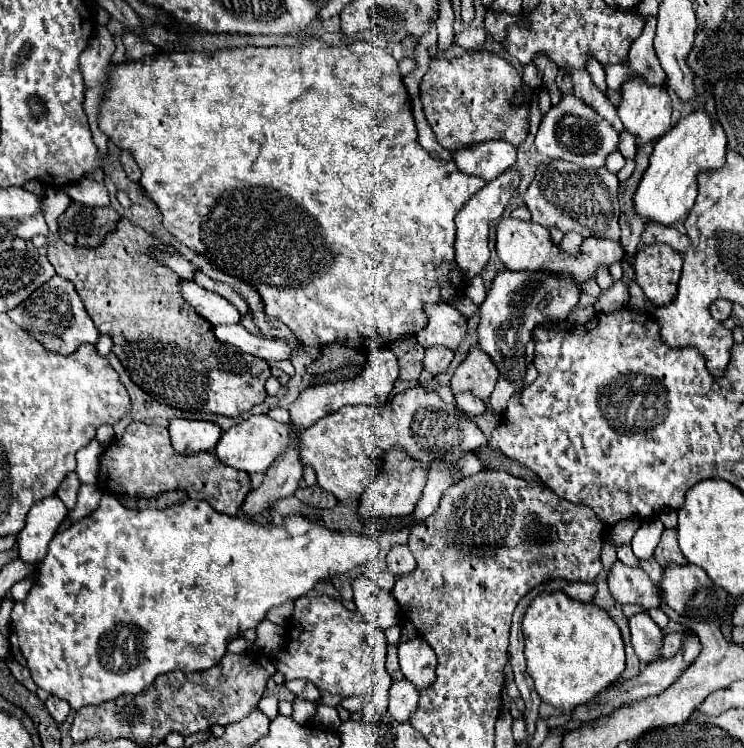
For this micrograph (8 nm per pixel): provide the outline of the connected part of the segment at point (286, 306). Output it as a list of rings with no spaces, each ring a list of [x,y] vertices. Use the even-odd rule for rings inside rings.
[[[310,39],[300,47],[224,49],[212,57],[202,53],[146,55],[138,61],[118,65],[114,77],[108,75],[108,91],[104,103],[100,105],[98,119],[100,129],[108,135],[108,139],[112,139],[118,147],[130,147],[142,171],[140,185],[160,207],[164,227],[180,243],[210,259],[214,267],[252,285],[262,299],[266,317],[286,323],[306,347],[324,347],[332,343],[348,347],[350,343],[352,349],[358,349],[366,343],[380,343],[380,349],[386,349],[394,341],[416,335],[424,329],[424,305],[450,303],[466,291],[466,281],[454,257],[454,217],[468,203],[468,199],[486,185],[486,181],[462,173],[454,161],[434,159],[424,147],[420,147],[410,95],[398,71],[398,63],[386,49],[374,45],[372,41],[356,41],[346,47],[328,47],[316,39]]]

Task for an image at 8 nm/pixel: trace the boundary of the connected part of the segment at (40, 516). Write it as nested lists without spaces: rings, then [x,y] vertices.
[[[58,497],[42,499],[30,509],[26,517],[26,527],[18,533],[20,561],[28,565],[38,565],[44,559],[44,553],[48,553],[48,543],[52,541],[66,513],[68,509]]]

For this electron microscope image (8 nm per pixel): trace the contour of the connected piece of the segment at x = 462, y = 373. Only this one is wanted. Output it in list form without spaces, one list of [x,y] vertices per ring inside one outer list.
[[[476,345],[470,349],[468,357],[458,365],[454,377],[450,379],[452,393],[472,393],[482,401],[490,399],[494,385],[498,381],[498,369],[492,359]]]

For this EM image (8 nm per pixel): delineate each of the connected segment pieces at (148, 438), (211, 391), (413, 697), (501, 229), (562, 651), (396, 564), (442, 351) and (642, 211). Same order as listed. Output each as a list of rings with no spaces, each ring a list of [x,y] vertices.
[[[130,423],[120,439],[112,439],[100,455],[98,489],[106,495],[130,495],[130,497],[158,497],[164,491],[186,491],[190,499],[208,501],[218,513],[236,517],[246,495],[252,491],[248,473],[226,467],[214,453],[198,453],[192,457],[180,457],[174,453],[166,427]]]
[[[122,217],[118,221],[118,227],[108,233],[104,243],[96,249],[72,247],[60,239],[52,241],[48,245],[48,261],[54,265],[60,277],[76,285],[76,291],[98,331],[112,335],[112,353],[122,361],[132,381],[140,385],[140,389],[144,389],[146,393],[152,393],[156,401],[164,401],[164,405],[176,407],[180,411],[206,411],[224,417],[238,417],[238,413],[246,413],[252,407],[264,403],[268,397],[264,385],[268,377],[272,377],[268,363],[264,359],[240,353],[232,345],[218,343],[214,339],[212,325],[180,297],[180,289],[176,285],[178,275],[148,257],[150,247],[158,247],[166,253],[176,253],[172,247],[162,245],[144,229],[132,225],[130,219]]]
[[[332,597],[296,599],[296,609],[288,627],[290,641],[276,657],[276,669],[282,671],[286,679],[308,679],[318,689],[332,695],[362,697],[364,705],[374,701],[378,707],[382,705],[387,709],[388,706],[388,715],[396,723],[410,721],[412,713],[418,709],[418,691],[406,679],[392,680],[385,667],[386,635],[360,615],[358,611],[348,611]]]
[[[502,219],[498,223],[498,229],[496,229],[496,251],[498,251],[498,257],[500,261],[504,263],[506,269],[512,269],[512,271],[546,271],[546,273],[552,273],[556,277],[560,275],[566,275],[570,277],[578,289],[582,289],[584,281],[588,279],[596,279],[596,273],[598,273],[598,267],[610,267],[612,263],[620,261],[624,251],[620,247],[618,241],[610,241],[610,239],[600,239],[600,237],[588,237],[584,239],[584,243],[580,245],[580,253],[578,255],[572,255],[564,249],[560,249],[552,237],[550,237],[550,231],[544,229],[542,225],[536,225],[536,223],[528,223],[528,221],[518,221],[518,219]]]
[[[562,591],[542,593],[530,603],[524,615],[522,631],[524,631],[524,643],[526,643],[524,655],[528,663],[528,675],[534,679],[536,693],[540,695],[542,703],[548,703],[564,713],[570,713],[578,705],[584,705],[590,699],[594,699],[600,691],[604,691],[614,681],[618,681],[620,673],[624,671],[624,645],[622,645],[620,629],[608,617],[608,613],[596,607],[594,603],[574,601]]]
[[[394,545],[386,555],[386,563],[388,563],[388,571],[396,577],[406,575],[406,573],[414,571],[414,567],[416,567],[414,555],[406,545]]]
[[[428,347],[422,365],[432,377],[436,377],[436,375],[444,375],[448,371],[452,359],[454,359],[454,353],[450,349],[446,349],[446,347]]]
[[[698,109],[688,117],[680,119],[664,137],[660,137],[650,155],[650,165],[638,183],[634,193],[634,213],[644,223],[674,225],[682,221],[694,207],[696,201],[696,175],[700,171],[718,169],[724,165],[726,155],[726,133],[720,123],[714,123],[706,111]]]

